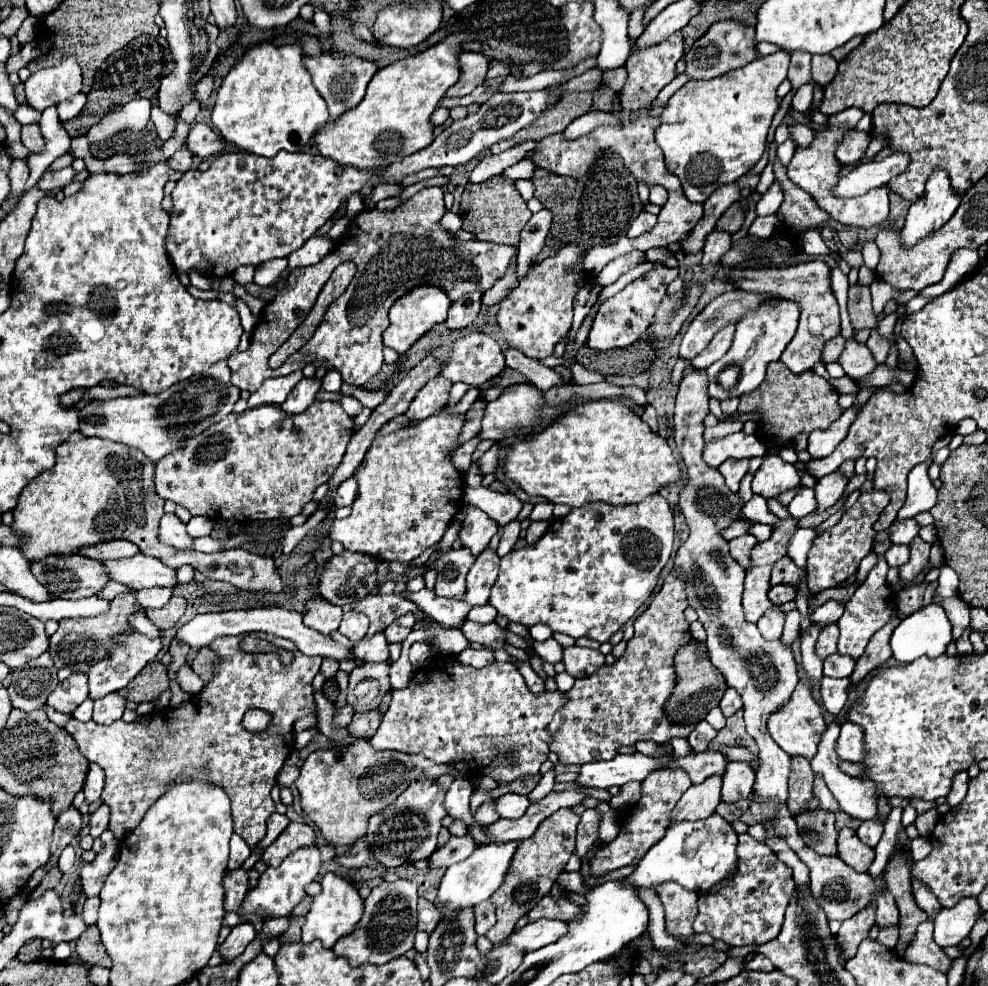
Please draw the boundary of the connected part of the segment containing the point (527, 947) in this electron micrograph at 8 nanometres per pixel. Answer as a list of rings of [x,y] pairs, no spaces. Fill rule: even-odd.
[[[537,920],[537,922],[527,924],[525,928],[513,932],[509,938],[505,938],[505,944],[515,944],[515,946],[523,948],[525,952],[531,952],[531,950],[557,942],[565,934],[567,934],[565,920]]]

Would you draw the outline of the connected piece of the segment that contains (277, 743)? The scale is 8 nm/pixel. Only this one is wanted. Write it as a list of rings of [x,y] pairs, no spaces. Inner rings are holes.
[[[239,634],[239,636],[217,636],[209,648],[217,654],[217,666],[213,672],[213,678],[197,696],[191,696],[187,702],[183,702],[177,708],[161,708],[147,716],[139,716],[135,722],[127,724],[123,720],[113,722],[111,726],[99,726],[93,720],[91,722],[79,722],[75,718],[69,720],[65,730],[75,738],[81,754],[89,760],[99,764],[105,770],[105,788],[101,794],[101,800],[111,808],[111,822],[109,830],[115,834],[115,838],[125,838],[125,834],[133,832],[139,822],[143,820],[145,812],[173,786],[179,782],[191,782],[191,780],[205,780],[207,784],[215,784],[227,792],[231,798],[231,810],[233,810],[233,822],[235,832],[251,846],[255,848],[267,828],[267,818],[275,812],[275,802],[271,800],[269,792],[277,784],[277,774],[283,768],[285,758],[293,752],[293,724],[307,716],[317,714],[317,706],[313,700],[311,680],[319,672],[323,658],[321,656],[305,656],[299,652],[299,648],[285,638],[273,636],[273,634]],[[247,638],[255,638],[259,642],[271,644],[271,652],[247,652],[245,642]],[[277,650],[289,650],[293,652],[293,662],[285,666],[279,658]],[[259,708],[267,714],[271,714],[271,724],[259,732],[247,732],[241,724],[247,710]]]

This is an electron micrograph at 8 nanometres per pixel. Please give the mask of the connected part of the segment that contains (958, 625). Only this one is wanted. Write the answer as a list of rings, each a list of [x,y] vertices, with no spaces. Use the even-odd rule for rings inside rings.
[[[959,596],[943,600],[941,606],[947,612],[947,618],[949,618],[951,626],[953,626],[953,640],[957,642],[963,636],[963,630],[971,628],[971,624],[969,624],[969,608],[967,608],[967,604],[963,604],[959,600]]]

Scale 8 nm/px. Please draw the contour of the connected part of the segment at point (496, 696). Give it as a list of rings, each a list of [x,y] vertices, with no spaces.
[[[449,658],[445,664],[431,664],[429,668],[425,670],[419,670],[415,674],[415,680],[411,680],[411,684],[403,690],[393,690],[393,700],[391,700],[391,706],[389,710],[385,712],[385,718],[377,730],[377,734],[371,738],[371,744],[375,744],[375,748],[379,750],[399,750],[399,752],[407,752],[407,754],[423,754],[427,756],[429,760],[437,762],[437,764],[445,764],[445,762],[463,762],[467,764],[467,772],[471,778],[477,778],[477,776],[493,776],[499,784],[509,784],[513,780],[519,780],[523,776],[535,776],[539,774],[539,768],[541,764],[547,760],[547,754],[549,754],[549,744],[551,744],[551,734],[547,732],[547,724],[551,722],[551,716],[555,716],[555,712],[565,704],[565,692],[557,690],[557,692],[543,692],[541,696],[535,696],[531,694],[531,690],[527,688],[523,676],[519,674],[519,670],[511,664],[511,662],[493,662],[481,670],[475,670],[471,666],[461,666],[457,664],[455,658]]]

